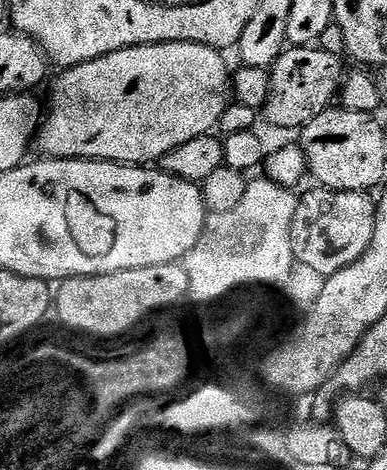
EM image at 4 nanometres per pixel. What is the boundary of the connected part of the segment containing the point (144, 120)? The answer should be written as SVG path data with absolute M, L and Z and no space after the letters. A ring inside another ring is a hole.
M145 43L139 47L125 47L119 51L108 53L104 57L96 57L92 61L84 61L75 67L65 68L62 76L51 82L50 107L45 112L36 136L36 147L42 150L43 156L52 159L92 159L103 163L125 163L127 165L154 165L157 164L176 145L184 145L201 135L211 134L217 128L220 117L228 105L228 96L232 91L232 71L226 68L222 60L223 52L217 47L200 45L199 43Z

